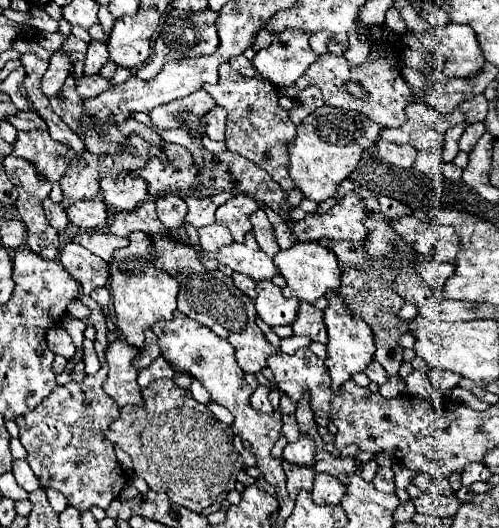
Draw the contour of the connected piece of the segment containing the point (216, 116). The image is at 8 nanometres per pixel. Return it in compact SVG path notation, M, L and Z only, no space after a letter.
M215 106L209 110L209 114L205 114L203 118L203 126L205 126L205 134L211 140L223 140L225 138L225 110L221 106Z

